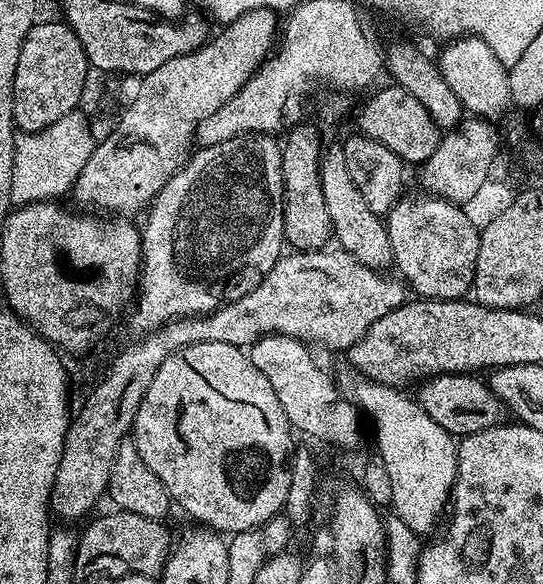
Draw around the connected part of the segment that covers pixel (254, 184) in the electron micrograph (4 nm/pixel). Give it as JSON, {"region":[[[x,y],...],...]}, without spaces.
{"region":[[[253,133],[251,135],[239,135],[230,141],[222,141],[218,145],[200,147],[189,158],[188,162],[180,168],[147,208],[148,220],[142,223],[140,237],[140,277],[138,280],[138,294],[134,299],[132,311],[132,327],[139,333],[151,333],[157,331],[164,324],[173,319],[191,319],[201,315],[208,315],[217,311],[226,303],[238,301],[246,293],[250,293],[274,269],[274,265],[282,258],[282,252],[286,247],[284,238],[284,182],[282,181],[282,143],[279,138],[270,135]]]}

